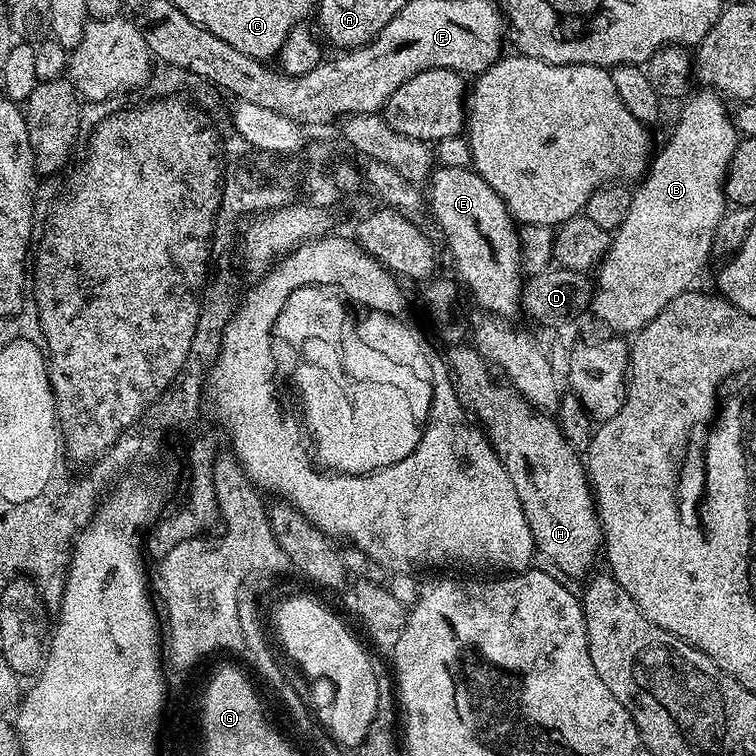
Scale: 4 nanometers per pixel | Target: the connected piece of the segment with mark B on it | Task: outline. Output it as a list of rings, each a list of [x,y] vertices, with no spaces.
[[[700,90],[704,92],[693,91],[691,95],[683,101],[684,109],[680,112],[680,117],[676,120],[676,125],[672,128],[672,133],[668,136],[668,141],[664,144],[664,149],[657,151],[650,161],[650,167],[644,173],[642,179],[635,185],[636,193],[631,193],[628,200],[628,209],[624,215],[624,221],[615,229],[608,245],[608,253],[598,265],[598,271],[594,276],[594,291],[590,307],[591,314],[597,316],[608,328],[613,328],[616,334],[635,334],[642,331],[652,319],[660,313],[674,298],[678,298],[683,292],[689,291],[692,284],[700,276],[700,271],[704,268],[704,263],[713,255],[712,243],[714,242],[715,232],[718,230],[718,224],[726,213],[726,181],[728,179],[728,167],[732,161],[732,155],[738,143],[738,129],[733,113],[728,112],[729,105],[717,93],[711,90]]]

